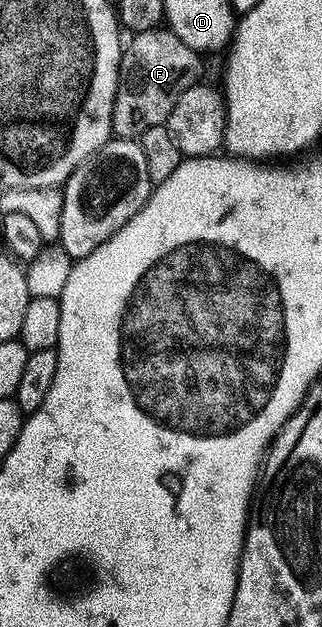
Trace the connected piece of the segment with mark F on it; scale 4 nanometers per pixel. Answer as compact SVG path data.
M170 29L154 31L137 31L130 36L131 44L126 44L119 61L119 88L115 91L115 104L111 114L111 130L120 139L135 139L154 127L164 126L173 109L177 105L177 97L185 93L185 89L194 87L200 82L203 63L200 52L194 51L181 37L177 37Z

